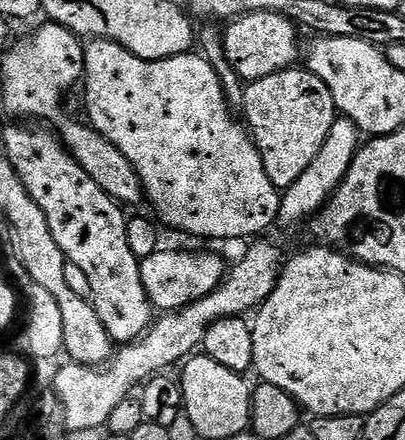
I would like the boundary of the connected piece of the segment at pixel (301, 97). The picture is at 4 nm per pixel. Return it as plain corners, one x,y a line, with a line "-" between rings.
291,68
249,83
243,94
240,110
246,114
248,133
264,160
264,172
279,192
287,190
307,171
332,128
336,117
332,92
311,70

